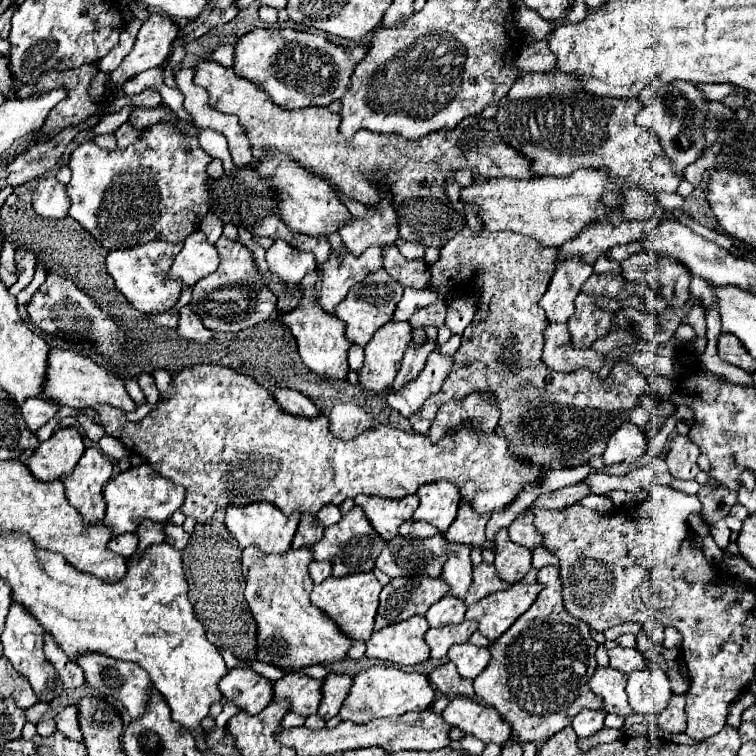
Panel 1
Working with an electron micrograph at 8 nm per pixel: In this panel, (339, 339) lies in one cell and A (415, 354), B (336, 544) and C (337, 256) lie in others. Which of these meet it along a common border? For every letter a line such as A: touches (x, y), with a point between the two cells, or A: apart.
A: apart
B: apart
C: touches (325, 311)

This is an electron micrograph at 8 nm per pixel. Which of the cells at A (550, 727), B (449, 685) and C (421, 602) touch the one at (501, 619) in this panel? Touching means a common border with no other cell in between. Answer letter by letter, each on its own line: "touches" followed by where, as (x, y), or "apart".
A: touches (523, 612)
B: apart
C: apart

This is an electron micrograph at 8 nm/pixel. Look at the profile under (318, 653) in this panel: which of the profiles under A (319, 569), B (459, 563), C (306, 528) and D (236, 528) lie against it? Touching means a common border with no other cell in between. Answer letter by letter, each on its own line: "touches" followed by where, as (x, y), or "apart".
A: touches (309, 574)
B: apart
C: touches (302, 546)
D: touches (264, 551)

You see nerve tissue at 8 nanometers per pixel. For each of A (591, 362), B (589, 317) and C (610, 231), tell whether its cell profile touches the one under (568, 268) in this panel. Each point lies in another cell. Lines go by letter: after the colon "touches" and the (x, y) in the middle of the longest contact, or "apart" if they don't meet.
A: touches (557, 322)
B: touches (574, 306)
C: touches (580, 256)

